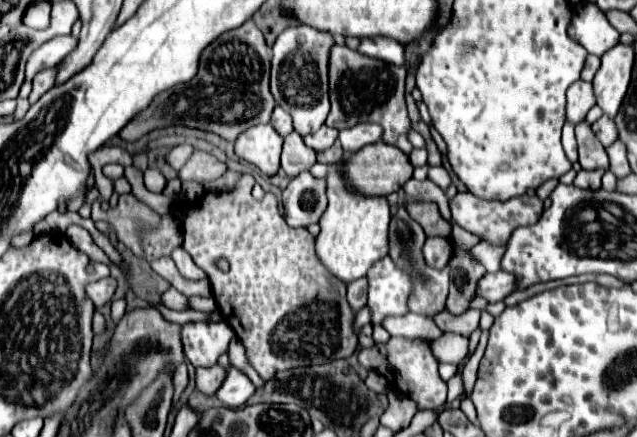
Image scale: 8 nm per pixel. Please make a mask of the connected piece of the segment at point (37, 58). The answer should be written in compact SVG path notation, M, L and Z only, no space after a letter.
M73 35L55 37L55 39L51 39L51 41L43 43L43 47L39 47L39 49L29 57L25 77L27 77L27 79L33 79L33 75L35 75L37 71L61 63L61 61L71 53L71 49L75 49L75 47L77 47L77 37L73 37Z

